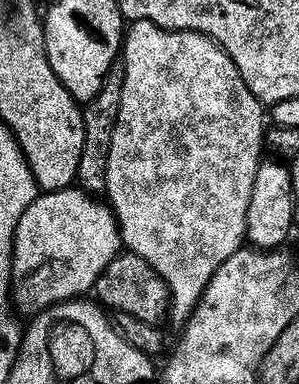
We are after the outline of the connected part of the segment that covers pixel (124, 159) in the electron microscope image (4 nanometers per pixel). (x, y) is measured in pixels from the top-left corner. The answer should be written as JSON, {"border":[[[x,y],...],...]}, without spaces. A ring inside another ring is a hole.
{"border":[[[137,19],[127,24],[122,40],[122,105],[118,105],[118,121],[114,125],[114,141],[110,141],[110,161],[106,165],[106,202],[112,208],[116,223],[120,226],[120,242],[131,254],[142,257],[166,281],[168,286],[167,318],[177,325],[187,323],[192,310],[198,305],[210,277],[230,257],[230,253],[240,250],[246,236],[246,205],[250,205],[250,189],[254,189],[254,173],[262,162],[262,140],[266,135],[266,111],[256,100],[254,93],[246,89],[242,73],[234,61],[218,44],[193,31],[167,31],[156,27],[150,21]]]}

